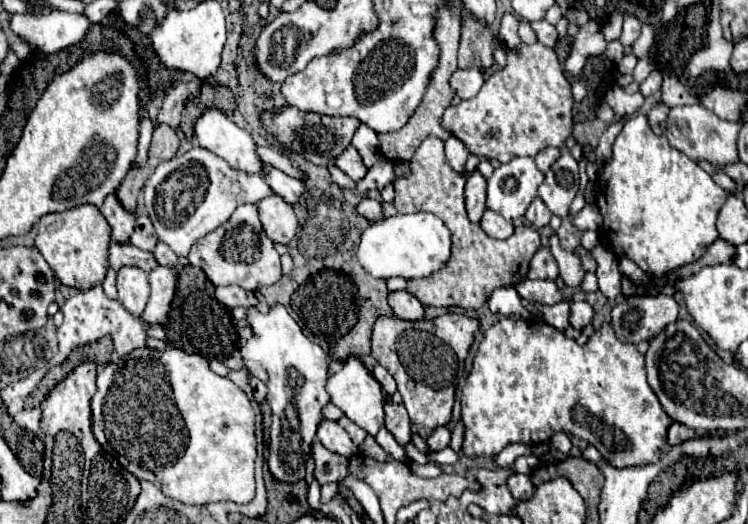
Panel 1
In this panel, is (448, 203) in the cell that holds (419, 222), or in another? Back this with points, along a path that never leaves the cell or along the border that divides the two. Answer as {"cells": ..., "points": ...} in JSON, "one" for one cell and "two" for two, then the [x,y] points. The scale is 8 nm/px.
{"cells":"two","points":[[398,213],[430,212],[439,217],[450,230],[450,260],[441,269],[438,269],[438,272],[432,273],[429,276]]}

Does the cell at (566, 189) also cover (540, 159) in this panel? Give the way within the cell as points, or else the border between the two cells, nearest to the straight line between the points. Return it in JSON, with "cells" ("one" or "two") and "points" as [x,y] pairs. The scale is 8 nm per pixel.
{"cells":"two","points":[[545,174],[550,170],[550,167],[556,162],[556,159],[560,157],[562,151]]}

